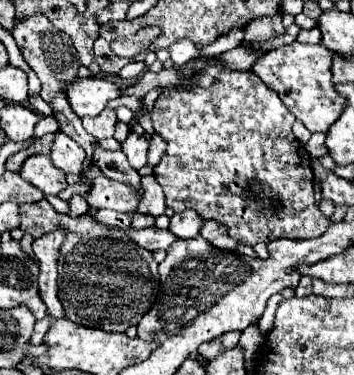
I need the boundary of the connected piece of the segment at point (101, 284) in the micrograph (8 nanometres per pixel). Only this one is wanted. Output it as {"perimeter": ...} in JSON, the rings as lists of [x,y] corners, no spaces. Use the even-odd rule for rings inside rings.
{"perimeter":[[[47,200],[21,206],[19,228],[25,234],[41,238],[45,232],[55,228],[55,224],[65,224],[65,228],[69,228],[69,236],[61,244],[57,264],[59,300],[65,308],[65,316],[81,326],[103,328],[109,332],[125,332],[129,326],[137,324],[151,310],[159,290],[157,262],[153,254],[149,250],[141,250],[141,246],[125,238],[121,232],[107,230],[91,218],[69,218],[55,212]],[[99,238],[121,240],[125,244],[99,244]]]}

